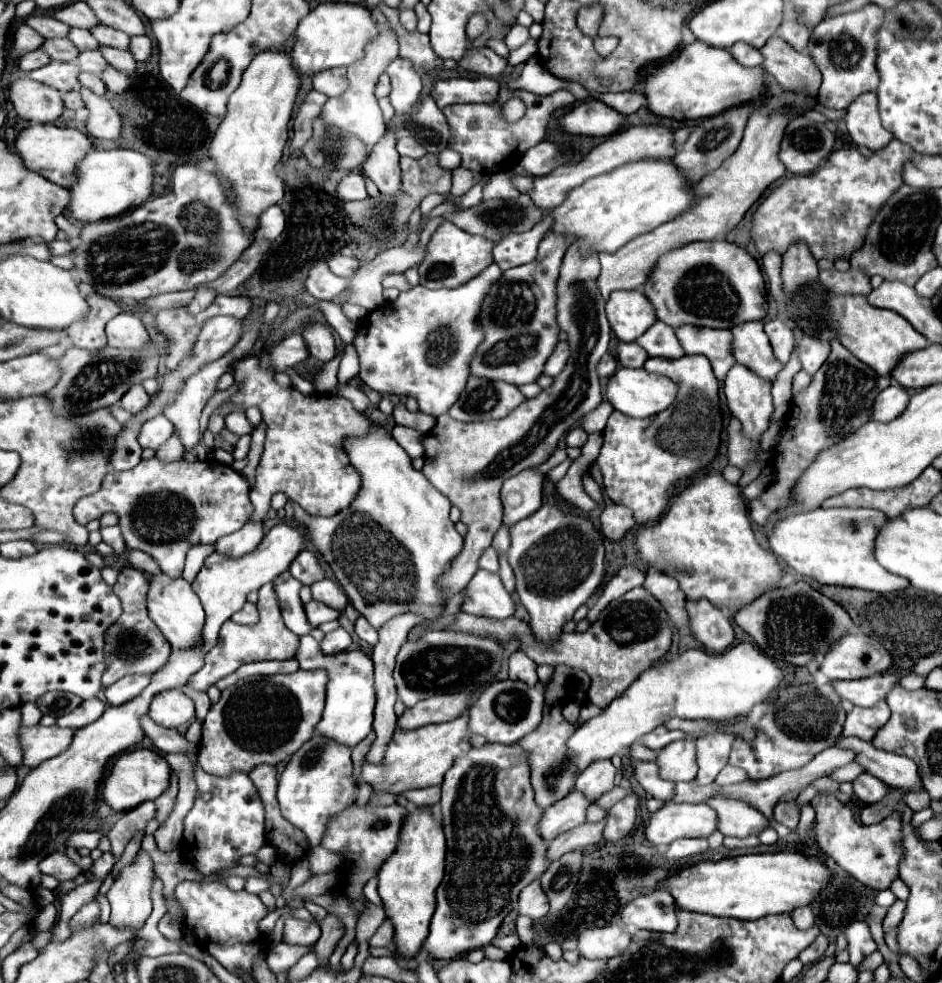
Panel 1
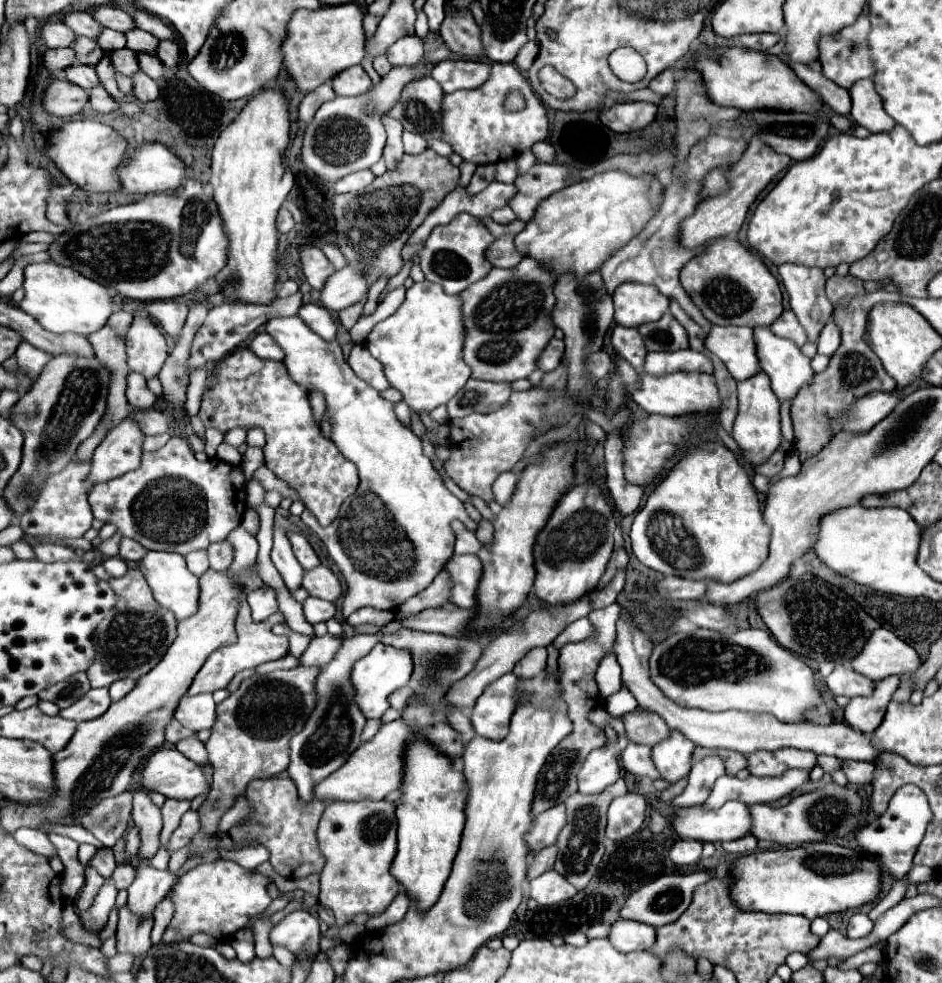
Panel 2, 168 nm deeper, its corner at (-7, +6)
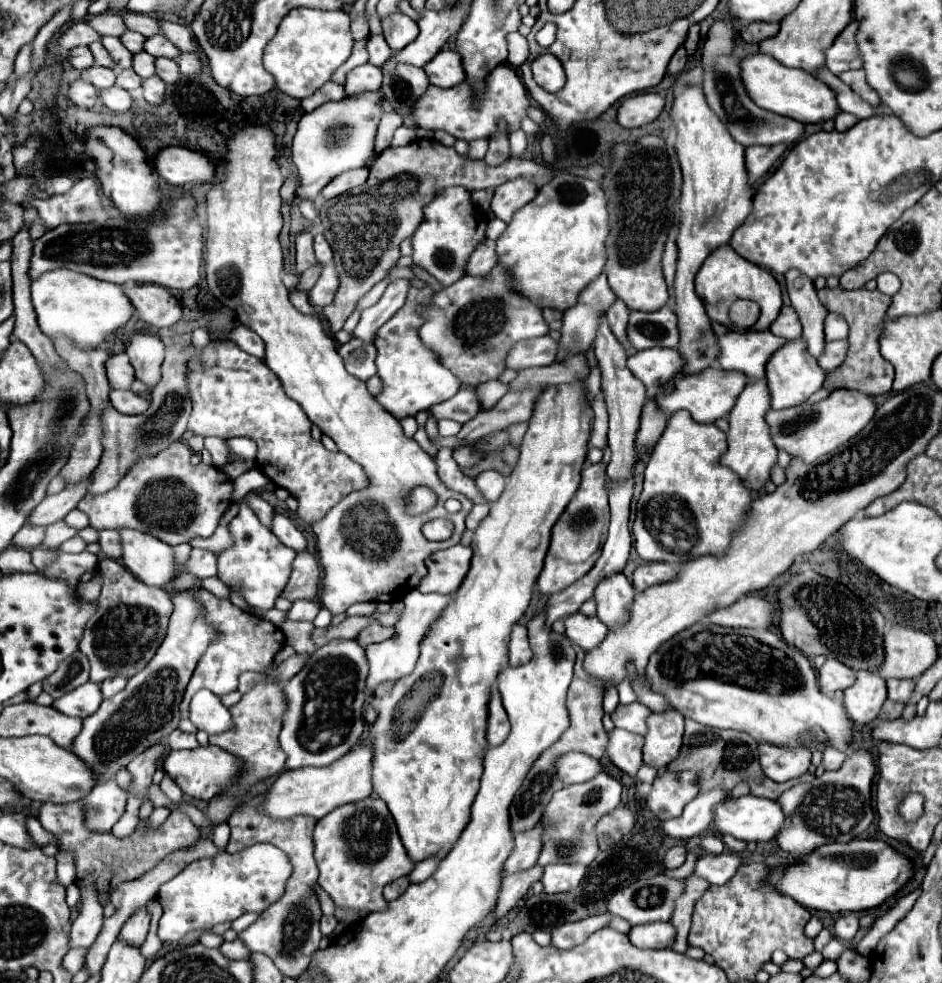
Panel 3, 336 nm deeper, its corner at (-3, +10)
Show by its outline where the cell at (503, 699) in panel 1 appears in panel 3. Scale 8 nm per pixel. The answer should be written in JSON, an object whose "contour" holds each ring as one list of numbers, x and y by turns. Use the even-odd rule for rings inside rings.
{"contour":[[494,687,494,689,492,689,492,701,490,701,488,733,486,733,486,739,488,739,490,747,496,747,496,745,504,743,504,739,508,737,508,733,510,733,510,721,508,721,508,715,506,715,506,711,504,711,500,693,498,693,498,689]]}

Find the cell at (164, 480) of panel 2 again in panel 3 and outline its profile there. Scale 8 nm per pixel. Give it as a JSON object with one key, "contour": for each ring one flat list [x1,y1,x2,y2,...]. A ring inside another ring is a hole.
{"contour":[[174,441,168,449,154,457,140,459,126,477,104,495,86,495,78,509,90,519,90,527,120,529,130,527,166,541,168,545,188,543,194,537,212,537,220,515,230,507,232,481,216,467,190,463,190,449,182,441]]}

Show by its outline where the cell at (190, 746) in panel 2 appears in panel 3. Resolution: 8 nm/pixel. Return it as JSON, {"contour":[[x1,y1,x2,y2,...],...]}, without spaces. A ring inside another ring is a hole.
{"contour":[[176,729,174,733,170,733,170,737,168,737,168,745,170,745,170,749,194,749,194,747,198,747,198,741,196,741,196,735,192,735,192,733,184,733,184,731,180,731,180,729]]}

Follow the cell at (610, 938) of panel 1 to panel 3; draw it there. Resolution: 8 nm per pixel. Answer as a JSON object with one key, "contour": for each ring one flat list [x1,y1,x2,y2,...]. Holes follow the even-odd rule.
{"contour":[[670,921,636,925,636,927,632,927,632,931,628,935,636,947,670,949,670,945,674,943,674,925,670,925]]}

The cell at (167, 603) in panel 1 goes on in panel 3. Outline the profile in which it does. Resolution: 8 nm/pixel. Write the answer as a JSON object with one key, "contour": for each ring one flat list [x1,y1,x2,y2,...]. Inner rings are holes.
{"contour":[[118,529,122,537,122,563,146,585,154,587,166,587,176,577,176,565,172,547,164,541,158,541,158,537,150,537,150,533,138,533,138,529]]}

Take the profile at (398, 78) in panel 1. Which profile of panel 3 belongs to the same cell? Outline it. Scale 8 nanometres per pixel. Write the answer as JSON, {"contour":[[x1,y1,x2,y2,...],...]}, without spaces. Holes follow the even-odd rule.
{"contour":[[394,13,382,21,384,37,392,51,404,49,408,43,412,43,418,37,418,25,404,13]]}

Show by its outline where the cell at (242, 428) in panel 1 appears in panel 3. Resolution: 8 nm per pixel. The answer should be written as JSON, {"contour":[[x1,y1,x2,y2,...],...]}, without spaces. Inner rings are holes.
{"contour":[[208,437,208,439,204,439,204,449,210,451,210,455,214,459,214,465,218,465,218,467,222,467,228,461,228,457,230,457,226,441,220,439,220,437]]}

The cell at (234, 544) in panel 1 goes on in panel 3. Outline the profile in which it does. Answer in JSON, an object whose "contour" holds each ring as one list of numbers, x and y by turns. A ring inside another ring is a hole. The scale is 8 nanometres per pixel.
{"contour":[[192,549,190,557,184,565,184,569,198,577,198,579,206,579,206,577,214,577,216,575,216,555,210,551,202,551,202,549]]}

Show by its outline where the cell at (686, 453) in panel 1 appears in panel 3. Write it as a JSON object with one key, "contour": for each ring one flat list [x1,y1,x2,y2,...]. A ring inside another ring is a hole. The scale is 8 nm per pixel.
{"contour":[[654,347,644,349,628,357,630,371,640,377,647,389,658,388,670,381,684,365,680,353,676,349]]}

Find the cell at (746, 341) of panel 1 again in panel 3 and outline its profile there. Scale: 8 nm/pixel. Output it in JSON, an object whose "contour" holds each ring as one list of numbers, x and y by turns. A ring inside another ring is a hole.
{"contour":[[800,339,786,343,770,357,766,365,766,381,768,381,772,409,786,409,804,403,812,393,816,393,822,387,824,379,826,371,818,365,814,357,810,357,810,353,806,353,806,345]]}

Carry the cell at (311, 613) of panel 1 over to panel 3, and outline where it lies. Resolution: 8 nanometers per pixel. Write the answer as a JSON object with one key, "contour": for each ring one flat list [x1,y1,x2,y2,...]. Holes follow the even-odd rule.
{"contour":[[300,599,300,601,292,603,290,611,286,613,286,621,314,621,316,615,318,615,318,611,320,611,318,603]]}

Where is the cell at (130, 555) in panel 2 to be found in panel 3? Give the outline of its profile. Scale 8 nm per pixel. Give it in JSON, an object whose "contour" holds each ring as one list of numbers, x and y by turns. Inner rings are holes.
{"contour":[[100,531,98,533,98,545,100,545,100,551,104,553,104,557,110,557,110,559,122,557,118,531]]}

